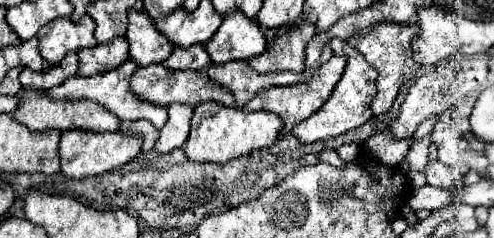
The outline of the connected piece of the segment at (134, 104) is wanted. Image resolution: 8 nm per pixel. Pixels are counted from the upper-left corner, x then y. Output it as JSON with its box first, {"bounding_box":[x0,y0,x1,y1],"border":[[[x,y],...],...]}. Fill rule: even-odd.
{"bounding_box":[47,59,167,129],"border":[[[129,59],[127,63],[119,65],[117,69],[107,71],[107,73],[101,73],[101,75],[93,75],[93,77],[75,75],[75,77],[67,79],[65,83],[61,83],[59,87],[49,89],[47,95],[53,97],[53,99],[89,99],[89,101],[95,101],[95,103],[107,107],[107,109],[109,109],[111,113],[115,113],[123,123],[147,119],[147,121],[151,121],[157,129],[161,129],[161,127],[167,123],[167,107],[159,107],[159,105],[147,103],[147,101],[135,97],[135,93],[131,93],[131,89],[129,89],[131,77],[133,77],[133,73],[135,73],[137,67],[139,67],[139,65]]]}

